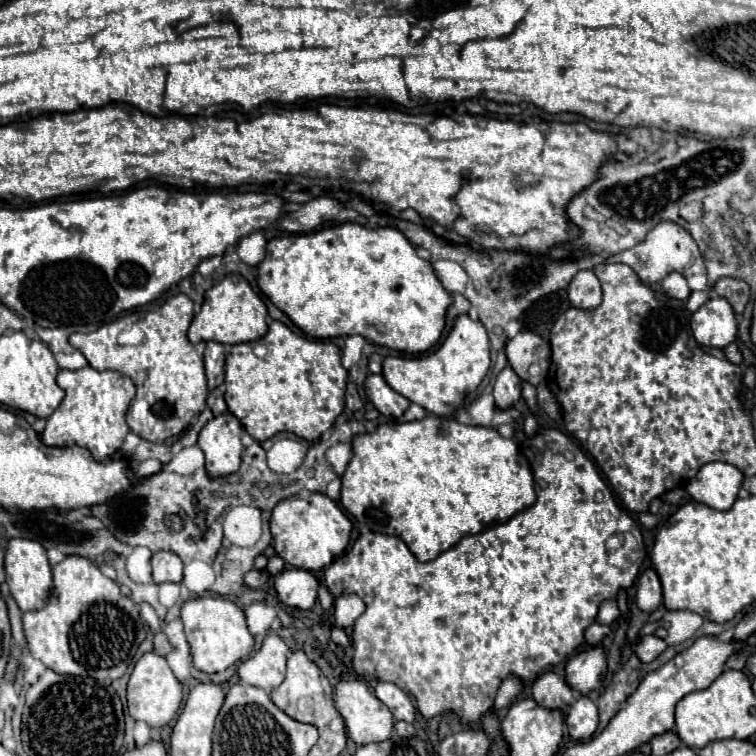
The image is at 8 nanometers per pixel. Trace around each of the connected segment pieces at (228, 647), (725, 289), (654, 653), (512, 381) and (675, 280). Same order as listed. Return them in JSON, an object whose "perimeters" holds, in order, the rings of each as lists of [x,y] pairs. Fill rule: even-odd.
{"perimeters":[[[[197,597],[189,599],[181,607],[181,619],[185,625],[185,635],[191,645],[193,667],[205,673],[225,671],[237,661],[243,661],[251,655],[255,639],[247,629],[243,609],[223,597]]],[[[719,279],[715,283],[715,293],[719,297],[725,297],[731,307],[735,309],[735,313],[743,313],[745,311],[745,305],[749,301],[749,285],[741,279]]],[[[645,635],[639,643],[635,643],[635,653],[643,663],[651,663],[667,649],[667,641],[657,635]]],[[[509,365],[497,375],[497,381],[495,381],[495,387],[493,387],[493,397],[495,397],[495,405],[499,409],[509,409],[513,403],[519,401],[521,379]]],[[[669,273],[663,283],[661,283],[661,289],[667,297],[673,297],[673,299],[681,299],[681,301],[687,301],[689,295],[691,295],[691,289],[687,285],[687,279],[681,275],[681,273]]]]}

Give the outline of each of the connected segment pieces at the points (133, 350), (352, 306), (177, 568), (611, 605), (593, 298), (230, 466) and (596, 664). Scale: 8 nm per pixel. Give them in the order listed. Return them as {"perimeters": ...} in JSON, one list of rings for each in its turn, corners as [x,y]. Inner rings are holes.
{"perimeters":[[[[179,293],[157,311],[128,313],[93,333],[73,333],[69,337],[69,343],[85,355],[93,369],[113,369],[131,377],[137,395],[131,401],[127,425],[147,441],[165,441],[179,435],[205,409],[209,393],[203,369],[205,343],[193,345],[187,339],[191,319],[193,301]]],[[[339,223],[311,233],[275,237],[267,243],[265,251],[267,257],[257,265],[259,289],[303,333],[311,335],[313,339],[361,335],[367,341],[403,353],[423,353],[439,341],[445,327],[445,311],[451,303],[451,295],[435,277],[431,263],[417,255],[415,247],[399,229],[370,229],[359,223]]],[[[159,551],[151,557],[153,563],[153,581],[155,583],[181,583],[183,579],[183,561],[171,551]]],[[[605,601],[599,606],[599,611],[596,617],[597,623],[603,623],[603,625],[610,625],[615,622],[620,616],[617,603],[615,601]]],[[[591,269],[579,271],[571,279],[567,293],[569,303],[579,309],[595,309],[601,303],[601,283]]],[[[223,413],[210,420],[199,433],[197,445],[205,453],[205,469],[211,477],[231,475],[239,469],[243,453],[243,425],[233,413]]],[[[599,645],[575,653],[565,665],[567,683],[579,689],[583,695],[599,691],[605,673],[607,673],[607,655],[605,649]]]]}

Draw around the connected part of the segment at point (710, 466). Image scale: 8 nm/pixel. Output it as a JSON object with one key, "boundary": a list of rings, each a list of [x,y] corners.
{"boundary":[[[707,463],[699,469],[697,477],[689,481],[687,493],[699,501],[709,505],[711,509],[731,509],[737,501],[737,493],[743,485],[745,475],[729,463]]]}

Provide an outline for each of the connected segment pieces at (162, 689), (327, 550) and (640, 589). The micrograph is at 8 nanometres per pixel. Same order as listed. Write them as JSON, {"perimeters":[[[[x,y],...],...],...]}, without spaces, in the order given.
{"perimeters":[[[[149,651],[145,653],[133,667],[133,673],[127,683],[127,705],[129,705],[129,715],[133,719],[145,721],[149,727],[163,727],[167,725],[175,713],[179,711],[183,701],[183,685],[179,679],[173,675],[171,667],[167,665],[167,659]]],[[[311,493],[305,499],[291,497],[281,501],[273,509],[269,525],[271,525],[275,553],[287,565],[307,571],[317,571],[333,563],[333,559],[339,557],[349,545],[351,529],[353,529],[351,519],[325,493]]],[[[647,567],[639,575],[637,583],[637,605],[639,609],[651,613],[661,605],[661,581],[653,567]]]]}

